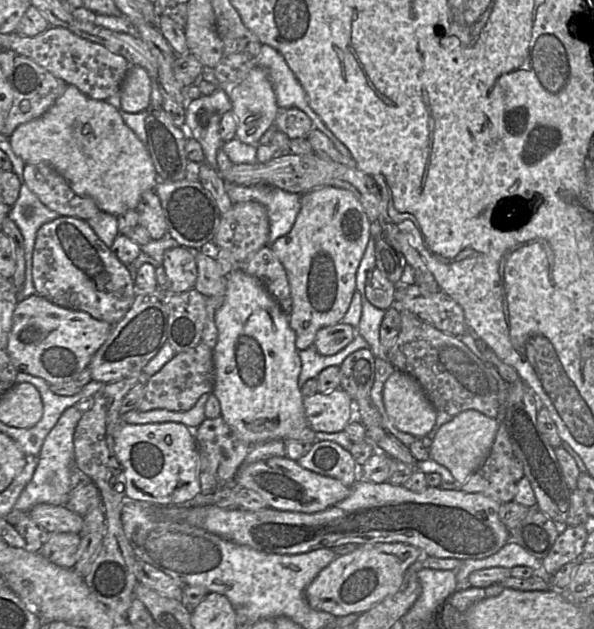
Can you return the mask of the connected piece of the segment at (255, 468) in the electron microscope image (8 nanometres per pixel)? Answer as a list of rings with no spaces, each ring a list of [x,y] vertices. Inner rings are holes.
[[[272,457],[242,466],[234,481],[239,486],[260,494],[268,507],[281,511],[316,513],[344,500],[351,494],[351,488],[343,485],[339,480],[305,469],[288,457]]]

